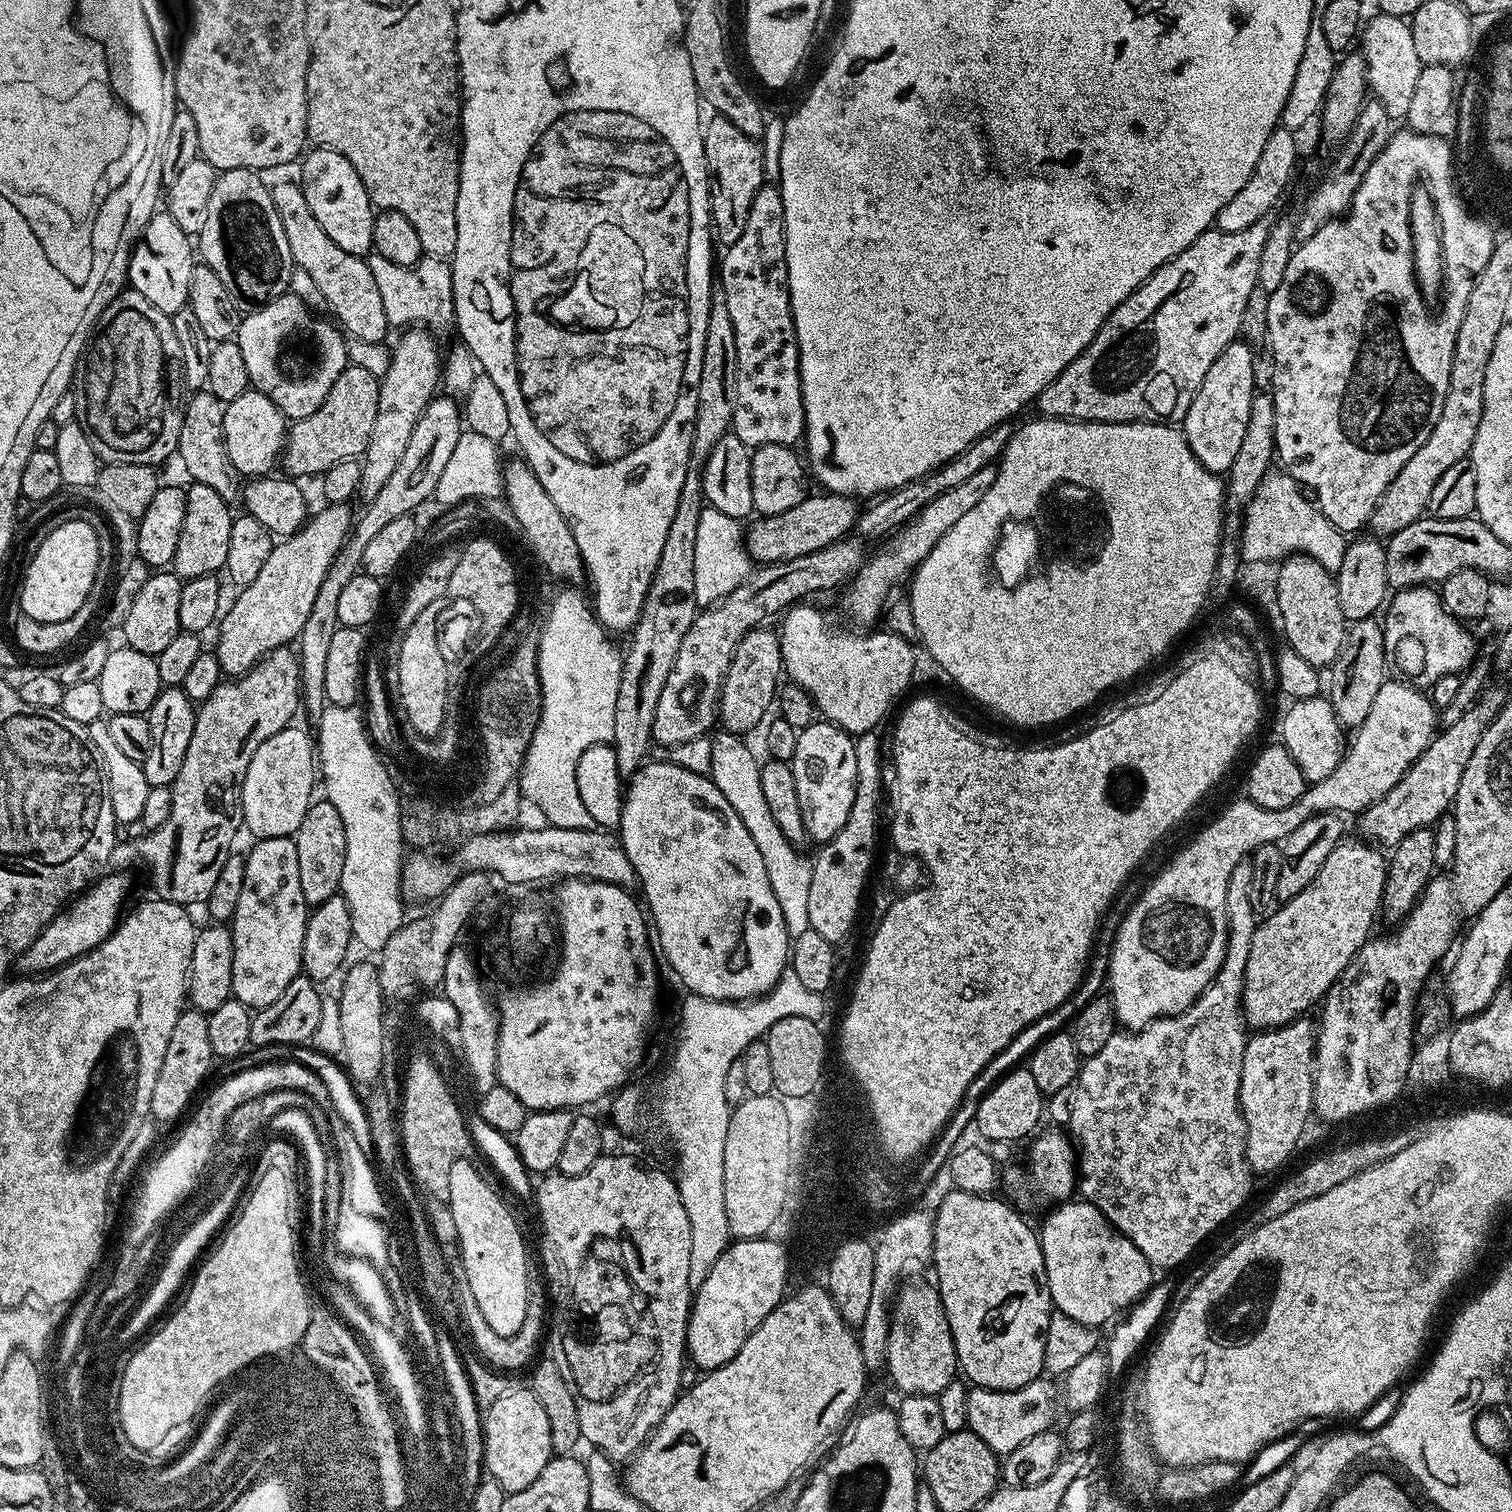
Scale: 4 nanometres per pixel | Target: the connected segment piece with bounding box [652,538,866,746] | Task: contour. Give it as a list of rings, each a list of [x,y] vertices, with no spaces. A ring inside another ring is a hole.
[[[845,538],[835,540],[822,550],[814,550],[814,554],[757,567],[733,592],[728,592],[715,604],[697,611],[690,630],[686,630],[686,638],[682,638],[682,646],[678,646],[670,678],[666,678],[666,686],[662,686],[662,694],[658,697],[653,741],[672,746],[708,736],[717,727],[720,687],[724,684],[724,675],[732,665],[732,656],[741,638],[752,629],[761,627],[767,621],[764,620],[767,616],[787,610],[811,597],[808,596],[811,592],[828,592],[831,588],[839,589],[847,585],[866,559],[864,548],[865,541]]]

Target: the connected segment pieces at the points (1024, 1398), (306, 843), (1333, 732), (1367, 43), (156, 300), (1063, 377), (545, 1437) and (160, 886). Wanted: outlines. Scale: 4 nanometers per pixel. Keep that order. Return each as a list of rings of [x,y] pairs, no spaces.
[[[1051,1379],[1032,1380],[1018,1390],[990,1390],[989,1388],[969,1387],[966,1398],[967,1431],[978,1434],[986,1446],[1003,1458],[1017,1450],[1024,1442],[1036,1434],[1053,1427],[1052,1419],[1058,1408],[1058,1388],[1051,1384]]]
[[[327,798],[318,800],[309,805],[305,817],[294,835],[298,850],[298,882],[302,882],[302,898],[310,906],[326,902],[326,898],[339,893],[342,882],[342,865],[346,863],[346,826],[342,826],[342,818],[339,816],[338,810],[334,810],[334,806]]]
[[[1319,694],[1308,699],[1297,699],[1289,704],[1284,725],[1280,728],[1284,735],[1282,743],[1294,762],[1298,762],[1298,770],[1302,770],[1305,781],[1315,782],[1326,778],[1326,774],[1336,769],[1346,751],[1346,732],[1336,721],[1331,700]]]
[[[1376,14],[1374,16],[1373,20],[1369,24],[1367,21],[1362,28],[1362,44],[1364,40],[1362,55],[1366,62],[1366,70],[1368,71],[1368,87],[1374,99],[1382,106],[1386,106],[1386,114],[1388,116],[1404,118],[1407,117],[1410,110],[1410,102],[1414,99],[1414,86],[1418,86],[1418,74],[1422,67],[1416,47],[1414,46],[1412,26],[1404,18],[1400,19],[1383,14]]]
[[[160,210],[150,218],[150,222],[146,222],[132,246],[132,256],[128,260],[127,283],[131,291],[142,294],[146,302],[171,314],[187,305],[193,263],[193,241],[184,233],[182,226],[178,226],[178,222],[168,216],[167,211]]]
[[[1272,209],[1267,211],[1262,218],[1258,218],[1258,222],[1254,222],[1254,226],[1246,226],[1246,230],[1238,230],[1231,234],[1219,230],[1206,231],[1185,252],[1166,261],[1148,281],[1139,284],[1108,315],[1106,322],[1100,327],[1099,334],[1090,342],[1090,346],[1086,346],[1084,352],[1078,354],[1078,358],[1074,358],[1074,362],[1070,362],[1070,366],[1066,366],[1066,370],[1062,370],[1062,374],[1058,374],[1058,378],[1054,378],[1054,382],[1050,382],[1050,386],[1046,386],[1046,390],[1042,390],[1042,394],[1036,397],[1034,404],[1035,407],[1040,407],[1039,415],[1054,420],[1082,420],[1097,424],[1183,421],[1186,410],[1190,410],[1190,402],[1194,398],[1198,386],[1202,386],[1202,378],[1206,378],[1206,370],[1210,370],[1210,366],[1214,366],[1214,358],[1218,358],[1218,354],[1222,354],[1222,350],[1226,350],[1226,346],[1241,335],[1240,323],[1246,314],[1246,302],[1258,286],[1256,279],[1258,278],[1258,262],[1262,258],[1262,246],[1266,246],[1266,238],[1279,218],[1279,211]]]
[[[530,1388],[512,1389],[485,1411],[482,1422],[482,1447],[482,1464],[485,1471],[502,1486],[506,1494],[518,1493],[538,1478],[538,1474],[551,1460],[553,1450],[547,1415]]]
[[[285,646],[275,648],[269,652],[264,659],[259,660],[253,668],[249,668],[242,676],[229,679],[222,682],[215,690],[214,694],[210,694],[210,698],[206,698],[199,707],[196,708],[196,721],[194,722],[194,734],[190,734],[190,746],[186,746],[186,758],[182,758],[182,770],[178,770],[178,778],[174,778],[171,784],[172,801],[170,802],[170,814],[166,818],[166,822],[162,822],[162,826],[158,826],[154,831],[141,835],[141,840],[132,840],[129,844],[124,842],[117,843],[116,849],[112,852],[111,863],[117,864],[117,869],[128,870],[131,864],[136,864],[141,860],[148,867],[148,876],[152,879],[152,888],[157,897],[161,900],[169,900],[175,904],[185,906],[193,906],[192,904],[203,905],[210,898],[210,890],[214,890],[214,882],[218,879],[218,873],[222,871],[222,865],[226,863],[226,858],[233,851],[232,843],[236,840],[236,831],[242,828],[244,823],[243,816],[243,780],[246,778],[247,766],[254,757],[254,752],[258,750],[258,746],[262,745],[266,739],[272,734],[278,734],[278,730],[289,727],[293,723],[292,715],[297,711],[301,711],[302,701],[300,698],[300,661],[297,653],[291,647]]]

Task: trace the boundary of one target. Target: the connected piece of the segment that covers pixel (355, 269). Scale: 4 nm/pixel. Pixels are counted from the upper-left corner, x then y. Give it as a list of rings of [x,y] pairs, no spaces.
[[[295,179],[273,183],[269,192],[278,219],[282,221],[286,243],[290,245],[293,265],[303,268],[314,278],[315,285],[325,298],[327,311],[333,312],[331,315],[335,323],[353,340],[372,343],[383,341],[384,335],[390,332],[390,325],[367,259],[342,250],[342,246],[338,246],[338,242],[334,242],[334,238],[330,238],[330,234],[318,226],[318,218],[314,218],[304,191]]]

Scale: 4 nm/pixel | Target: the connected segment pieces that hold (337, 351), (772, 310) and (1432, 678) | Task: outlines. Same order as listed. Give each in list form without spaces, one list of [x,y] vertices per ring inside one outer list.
[[[285,294],[271,300],[268,304],[253,307],[252,312],[240,321],[240,329],[234,337],[238,350],[242,350],[242,359],[246,362],[251,387],[261,392],[289,421],[301,420],[322,406],[330,386],[338,382],[338,374],[349,365],[347,348],[349,341],[345,333],[331,319],[319,320],[306,302],[300,298]]]
[[[765,182],[754,194],[754,202],[750,202],[750,215],[746,218],[746,226],[738,238],[738,242],[727,245],[723,249],[724,257],[718,260],[718,282],[722,290],[726,290],[726,306],[730,309],[730,322],[734,322],[734,346],[738,350],[736,359],[736,401],[734,402],[734,418],[730,429],[738,438],[742,438],[744,445],[751,449],[761,448],[767,444],[786,444],[796,446],[804,438],[804,395],[800,385],[800,359],[798,358],[798,338],[790,306],[790,290],[788,289],[788,263],[786,262],[786,222],[784,221],[784,207],[782,194],[775,183]]]
[[[1432,586],[1399,589],[1391,597],[1382,623],[1384,650],[1390,657],[1391,667],[1397,668],[1399,675],[1414,688],[1428,690],[1438,678],[1463,673],[1478,653],[1478,641],[1468,633],[1469,625],[1455,620],[1444,609],[1439,591]]]

